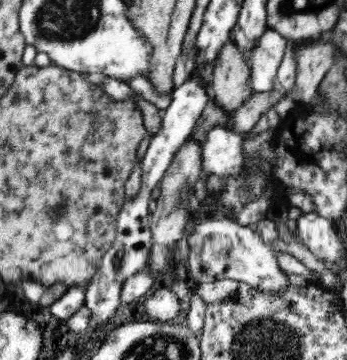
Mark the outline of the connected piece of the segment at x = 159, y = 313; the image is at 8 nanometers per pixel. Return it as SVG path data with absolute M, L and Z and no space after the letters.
M161 287L152 292L144 303L151 321L174 322L182 318L181 303L177 295L167 287Z

